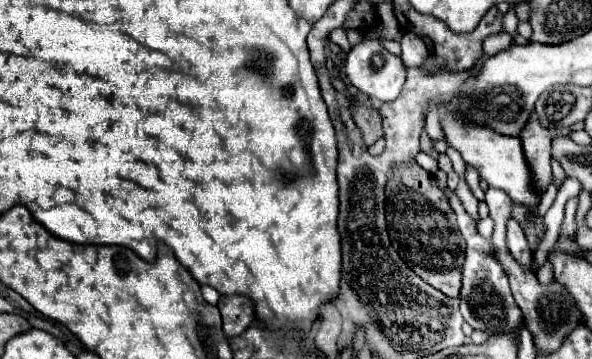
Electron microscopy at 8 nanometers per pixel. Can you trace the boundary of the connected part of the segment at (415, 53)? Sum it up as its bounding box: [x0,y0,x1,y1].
[400,32,430,66]

